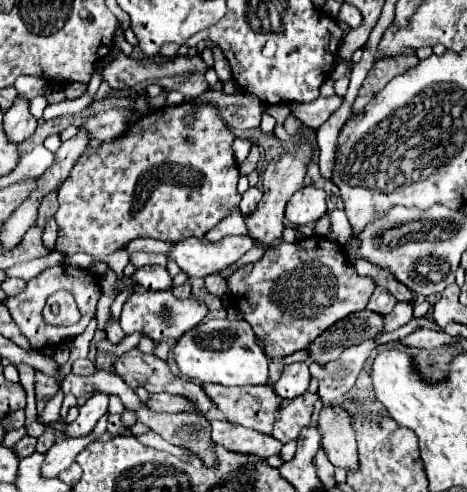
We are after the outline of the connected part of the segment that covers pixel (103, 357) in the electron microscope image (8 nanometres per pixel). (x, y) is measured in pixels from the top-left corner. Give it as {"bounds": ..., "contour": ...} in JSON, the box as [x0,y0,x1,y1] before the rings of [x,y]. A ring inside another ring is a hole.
{"bounds":[95,333,142,373],"contour":[[[132,333],[132,335],[128,335],[128,339],[124,339],[122,343],[110,343],[108,339],[98,342],[96,344],[99,350],[95,360],[96,369],[115,373],[113,368],[115,357],[123,355],[130,351],[130,349],[135,349],[138,341],[140,341],[140,337],[142,337],[140,333]]]}

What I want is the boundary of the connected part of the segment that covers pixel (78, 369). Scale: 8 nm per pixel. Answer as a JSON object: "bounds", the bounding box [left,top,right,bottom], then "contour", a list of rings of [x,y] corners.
{"bounds":[72,359,94,375],"contour":[[[76,359],[72,363],[72,373],[74,375],[92,375],[94,373],[94,363],[90,359]]]}

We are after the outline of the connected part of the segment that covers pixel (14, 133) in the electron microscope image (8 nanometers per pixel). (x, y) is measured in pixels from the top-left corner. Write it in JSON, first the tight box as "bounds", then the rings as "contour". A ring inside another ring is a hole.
{"bounds":[4,97,36,143],"contour":[[[16,97],[14,105],[4,115],[4,133],[12,143],[22,143],[34,135],[36,119],[28,111],[28,101]]]}

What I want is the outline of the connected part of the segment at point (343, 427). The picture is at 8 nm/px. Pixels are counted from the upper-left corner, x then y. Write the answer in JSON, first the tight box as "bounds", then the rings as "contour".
{"bounds":[318,407,358,471],"contour":[[[324,407],[318,417],[318,431],[322,435],[322,451],[334,467],[358,471],[358,449],[352,429],[352,417],[344,409]]]}

